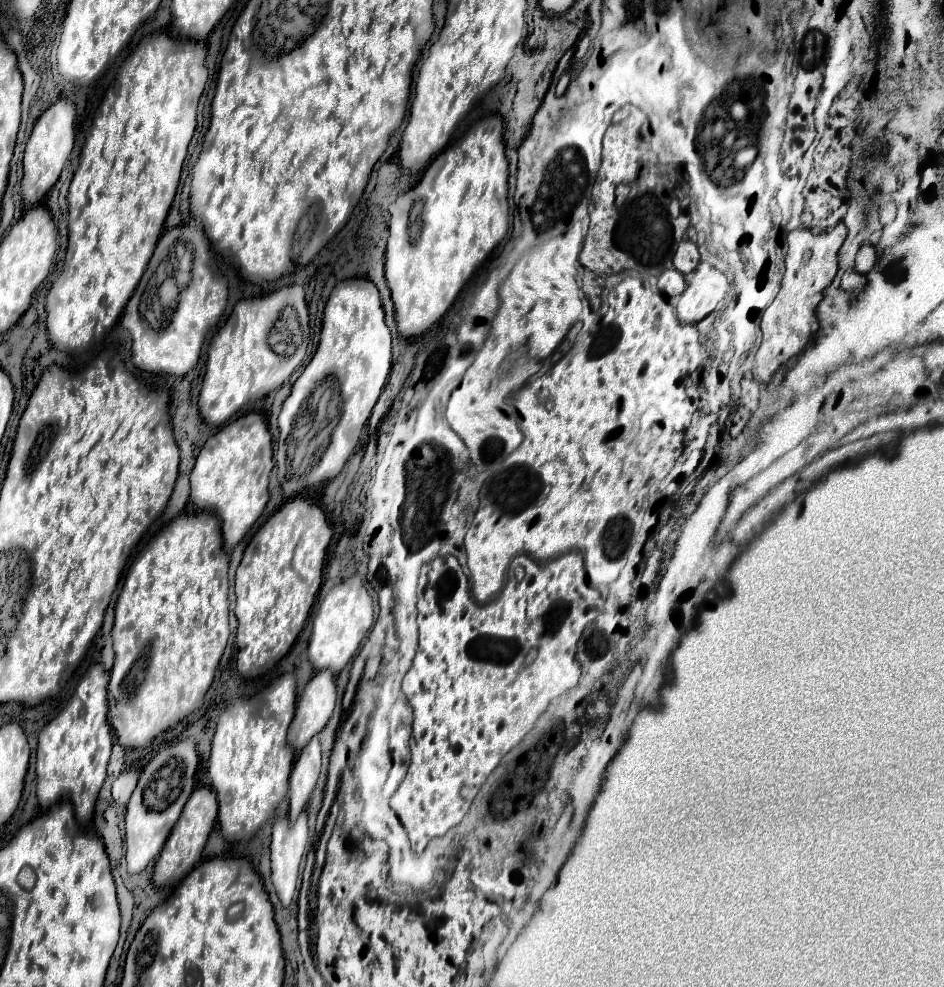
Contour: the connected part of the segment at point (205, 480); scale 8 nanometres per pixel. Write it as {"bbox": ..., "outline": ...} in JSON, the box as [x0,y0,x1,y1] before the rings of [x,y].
{"bbox":[190,413,272,549],"outline":[[[258,413],[238,417],[204,443],[190,475],[190,501],[198,509],[220,517],[228,549],[234,549],[262,515],[268,503],[268,477],[272,467],[272,435]]]}

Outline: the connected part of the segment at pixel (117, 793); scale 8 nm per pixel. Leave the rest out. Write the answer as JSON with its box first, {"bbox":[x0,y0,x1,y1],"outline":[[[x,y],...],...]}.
{"bbox":[112,771,138,807],"outline":[[[122,771],[120,777],[112,783],[112,797],[120,807],[128,805],[128,799],[132,791],[136,789],[138,783],[138,773],[136,771]]]}

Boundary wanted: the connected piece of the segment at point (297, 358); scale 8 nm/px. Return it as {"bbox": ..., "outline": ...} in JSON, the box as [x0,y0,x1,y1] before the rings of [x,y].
{"bbox":[200,285,308,425],"outline":[[[300,285],[284,287],[276,293],[270,293],[260,299],[242,299],[236,303],[232,315],[224,323],[224,327],[214,335],[210,349],[208,349],[208,361],[206,361],[206,375],[202,381],[200,391],[200,415],[208,425],[222,425],[232,415],[236,415],[242,405],[246,405],[252,399],[262,399],[270,391],[278,389],[302,363],[306,355],[306,341],[298,351],[290,357],[282,357],[272,351],[268,343],[270,329],[274,327],[278,315],[288,307],[294,305],[300,319],[308,321],[308,307],[304,301],[304,291]]]}

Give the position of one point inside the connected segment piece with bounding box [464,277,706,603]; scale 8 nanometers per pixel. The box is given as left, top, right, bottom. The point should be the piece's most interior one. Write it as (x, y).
(600, 427)

